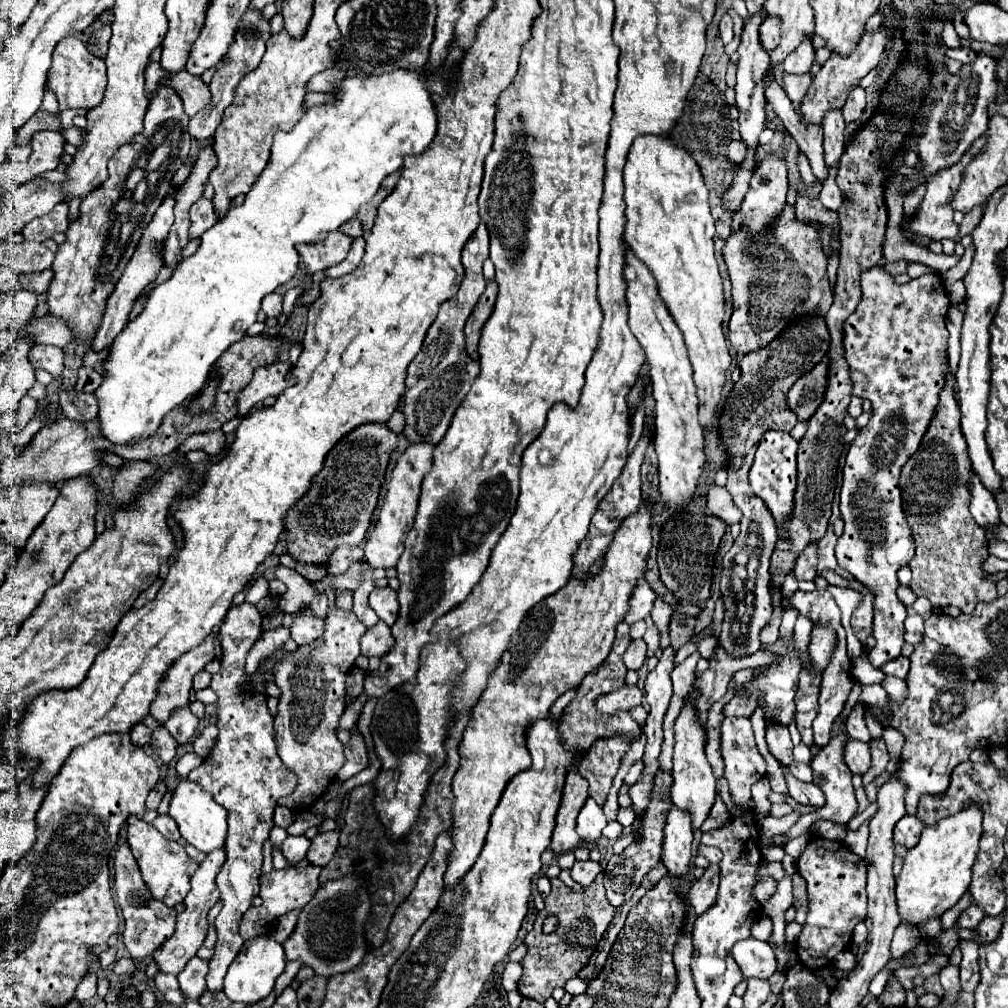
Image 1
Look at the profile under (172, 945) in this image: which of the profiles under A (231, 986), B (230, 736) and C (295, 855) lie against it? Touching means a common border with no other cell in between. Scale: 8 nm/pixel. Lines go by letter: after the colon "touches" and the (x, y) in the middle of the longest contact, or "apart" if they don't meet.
A: apart
B: touches (218, 873)
C: apart

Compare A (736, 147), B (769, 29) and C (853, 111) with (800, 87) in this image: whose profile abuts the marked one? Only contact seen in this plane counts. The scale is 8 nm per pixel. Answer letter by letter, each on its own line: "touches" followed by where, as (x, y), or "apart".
A: apart
B: apart
C: apart

